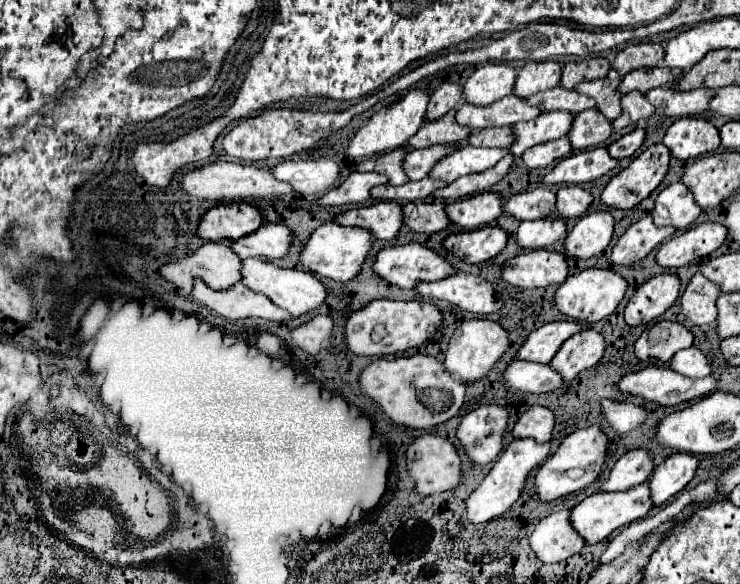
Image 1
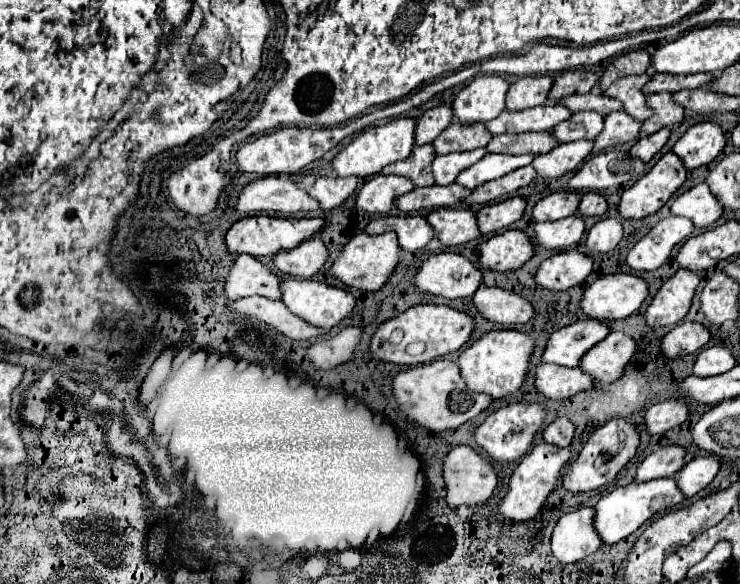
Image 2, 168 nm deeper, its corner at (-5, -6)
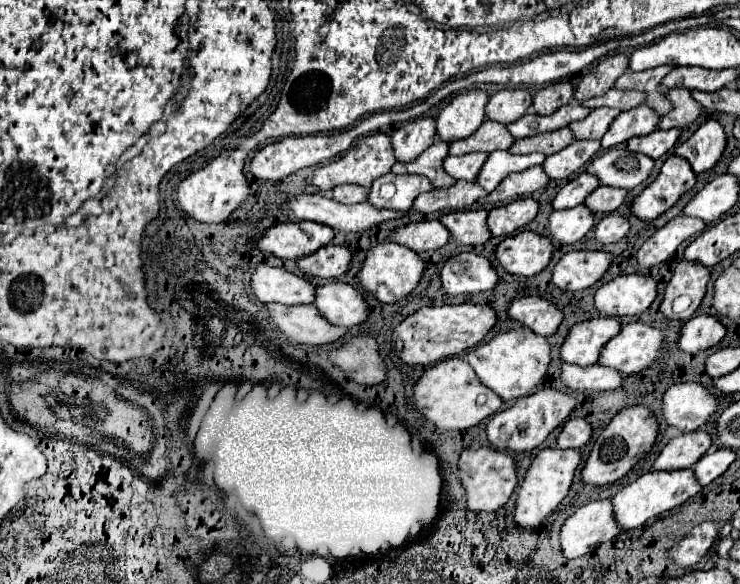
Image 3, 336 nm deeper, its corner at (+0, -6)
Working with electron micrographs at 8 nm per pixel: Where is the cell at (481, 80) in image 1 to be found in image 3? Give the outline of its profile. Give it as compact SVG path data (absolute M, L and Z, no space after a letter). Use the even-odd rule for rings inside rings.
M480 89L464 91L454 97L436 117L436 135L444 143L470 137L484 121L488 93Z

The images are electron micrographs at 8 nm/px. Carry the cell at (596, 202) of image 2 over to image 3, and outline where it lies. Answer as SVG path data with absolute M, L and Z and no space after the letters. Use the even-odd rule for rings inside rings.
M598 187L594 193L590 193L586 197L586 207L592 209L594 213L612 213L616 211L624 199L628 197L626 189L618 189L618 187Z

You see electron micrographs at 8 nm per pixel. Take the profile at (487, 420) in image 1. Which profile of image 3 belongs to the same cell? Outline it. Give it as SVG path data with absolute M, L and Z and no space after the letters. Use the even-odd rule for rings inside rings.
M538 389L532 395L520 397L512 407L496 413L490 423L486 425L486 433L488 433L488 441L500 449L500 451L508 451L508 453L524 453L524 451L532 451L536 447L540 447L548 435L560 427L562 423L568 421L570 413L576 409L578 401L558 389Z

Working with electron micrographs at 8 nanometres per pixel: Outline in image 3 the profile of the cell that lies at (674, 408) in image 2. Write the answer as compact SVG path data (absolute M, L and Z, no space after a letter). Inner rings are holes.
M698 381L672 385L664 395L664 417L670 427L696 431L718 411L718 399Z

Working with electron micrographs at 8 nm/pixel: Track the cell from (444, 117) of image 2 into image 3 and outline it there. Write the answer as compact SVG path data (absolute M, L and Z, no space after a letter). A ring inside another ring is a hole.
M418 117L396 129L392 133L392 151L396 161L408 163L426 151L432 143L436 143L434 123L436 121L432 117Z

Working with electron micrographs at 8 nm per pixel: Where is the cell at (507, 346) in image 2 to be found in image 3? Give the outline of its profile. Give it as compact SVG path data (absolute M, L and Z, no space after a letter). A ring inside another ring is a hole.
M528 327L512 329L506 333L498 333L488 343L474 347L468 353L468 363L476 371L478 379L490 387L496 395L500 395L504 401L520 399L542 381L542 377L548 371L552 357L550 357L550 343L546 337L536 335Z

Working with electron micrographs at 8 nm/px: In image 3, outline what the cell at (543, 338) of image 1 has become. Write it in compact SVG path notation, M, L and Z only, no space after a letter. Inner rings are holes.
M596 317L584 323L578 323L570 329L560 355L564 363L576 365L594 365L600 357L602 347L614 339L620 331L620 319L614 317Z

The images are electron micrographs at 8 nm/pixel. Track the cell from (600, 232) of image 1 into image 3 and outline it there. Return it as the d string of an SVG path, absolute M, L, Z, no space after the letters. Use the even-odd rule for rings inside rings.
M608 213L598 225L596 225L596 241L600 243L616 243L630 231L630 221L620 213Z

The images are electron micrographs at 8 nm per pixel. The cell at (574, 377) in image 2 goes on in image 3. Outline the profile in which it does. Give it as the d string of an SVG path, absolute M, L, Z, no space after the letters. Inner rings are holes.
M562 365L562 383L570 391L608 391L608 389L618 389L624 381L620 371L614 371L612 367L602 367L602 365Z

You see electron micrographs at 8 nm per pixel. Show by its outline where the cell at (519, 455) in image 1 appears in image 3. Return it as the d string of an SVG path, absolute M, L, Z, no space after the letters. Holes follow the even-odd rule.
M552 447L542 449L530 463L530 469L520 485L516 511L514 511L516 523L522 527L538 527L552 511L556 511L574 483L578 465L580 465L580 451L576 449L564 449L564 451Z

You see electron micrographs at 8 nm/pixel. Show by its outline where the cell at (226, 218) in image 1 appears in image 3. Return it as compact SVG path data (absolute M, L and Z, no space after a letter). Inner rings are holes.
M302 221L302 223L282 223L270 227L260 241L252 243L252 247L270 251L280 259L300 259L332 243L332 239L334 239L332 227L324 227L312 221Z

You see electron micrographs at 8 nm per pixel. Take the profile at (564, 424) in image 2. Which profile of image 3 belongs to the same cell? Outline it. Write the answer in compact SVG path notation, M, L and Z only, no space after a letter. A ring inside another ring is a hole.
M576 417L566 421L556 443L560 449L582 449L584 445L588 445L590 437L592 437L592 425L586 419Z

